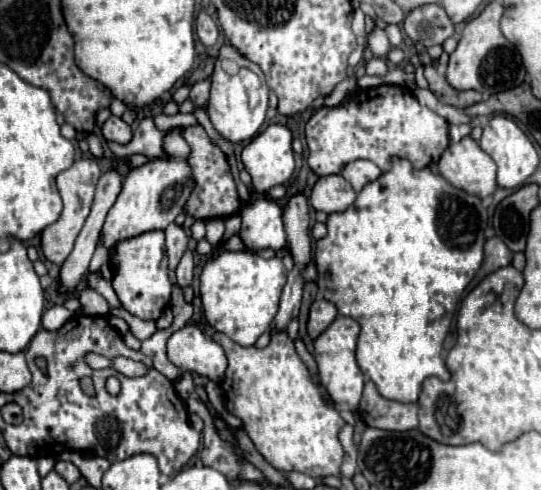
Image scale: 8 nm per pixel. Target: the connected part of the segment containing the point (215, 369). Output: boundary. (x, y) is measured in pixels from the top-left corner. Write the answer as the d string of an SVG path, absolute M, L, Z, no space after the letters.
M185 325L169 337L167 357L181 371L193 371L211 381L225 379L227 357L223 347L197 325Z

